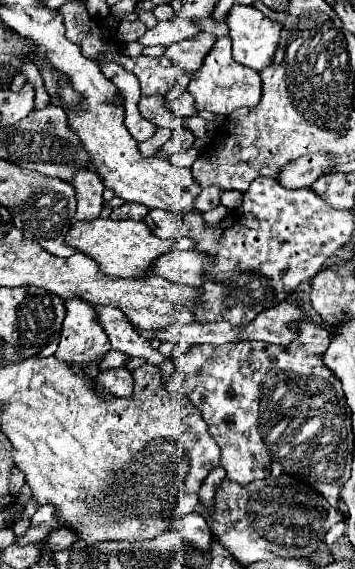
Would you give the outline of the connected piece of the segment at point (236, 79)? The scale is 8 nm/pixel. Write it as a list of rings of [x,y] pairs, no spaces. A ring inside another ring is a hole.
[[[221,36],[221,38],[217,38],[211,52],[205,56],[201,70],[193,76],[193,80],[189,84],[189,92],[195,98],[197,110],[207,110],[211,114],[229,116],[233,110],[237,110],[241,106],[259,104],[261,78],[259,78],[259,72],[255,72],[253,68],[245,68],[231,58],[231,38]]]

